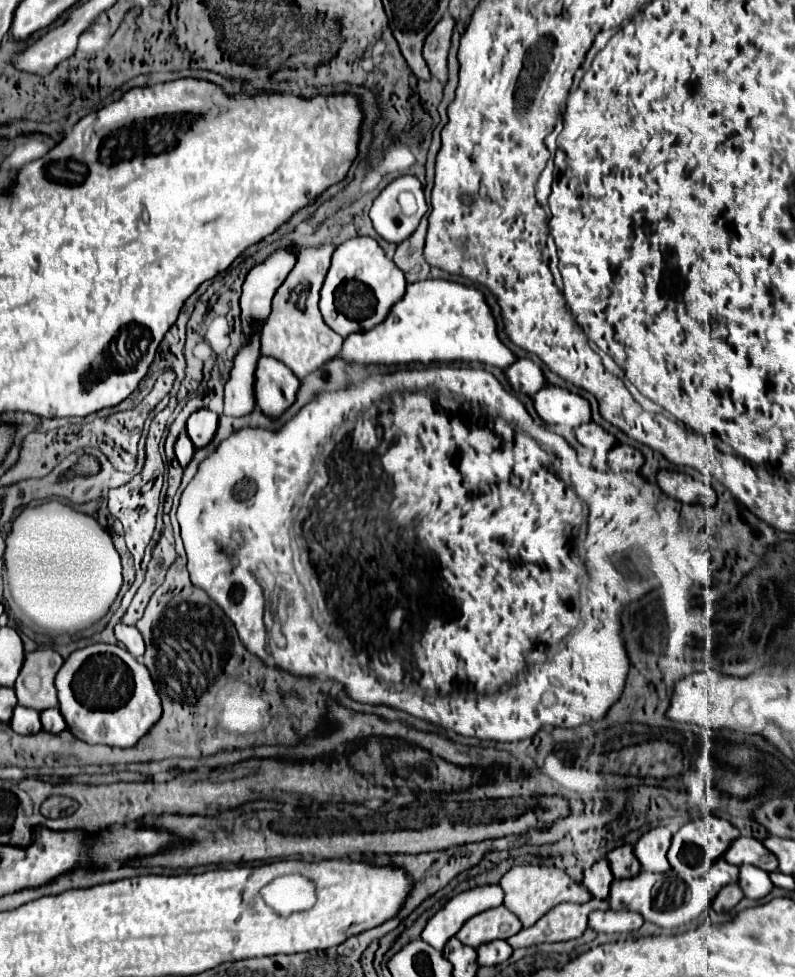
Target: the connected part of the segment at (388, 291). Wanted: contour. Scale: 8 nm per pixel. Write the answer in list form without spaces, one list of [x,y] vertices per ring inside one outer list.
[[[354,236],[334,250],[330,270],[320,290],[320,312],[324,322],[346,338],[352,332],[366,332],[380,324],[390,308],[404,296],[406,280],[402,270],[384,256],[374,238]]]

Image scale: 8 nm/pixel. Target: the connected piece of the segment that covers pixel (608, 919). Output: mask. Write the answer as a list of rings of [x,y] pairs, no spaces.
[[[592,912],[588,926],[596,932],[606,932],[606,934],[622,934],[622,932],[634,932],[644,924],[640,914],[634,912]]]

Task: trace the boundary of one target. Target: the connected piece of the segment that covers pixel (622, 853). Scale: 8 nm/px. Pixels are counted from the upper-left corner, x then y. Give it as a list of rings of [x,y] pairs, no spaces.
[[[620,846],[620,848],[614,848],[610,854],[608,854],[608,864],[610,864],[610,870],[614,874],[616,880],[622,880],[622,878],[634,878],[640,874],[640,862],[638,858],[634,856],[632,852],[632,846]]]

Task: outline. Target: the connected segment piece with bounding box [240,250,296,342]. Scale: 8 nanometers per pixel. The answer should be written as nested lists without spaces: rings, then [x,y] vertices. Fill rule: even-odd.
[[[288,250],[274,252],[266,262],[254,266],[244,284],[242,284],[242,296],[240,296],[240,320],[242,320],[242,332],[244,340],[248,342],[254,334],[254,324],[264,324],[264,320],[270,316],[270,304],[280,288],[280,284],[286,280],[288,272],[296,264],[296,254]]]

